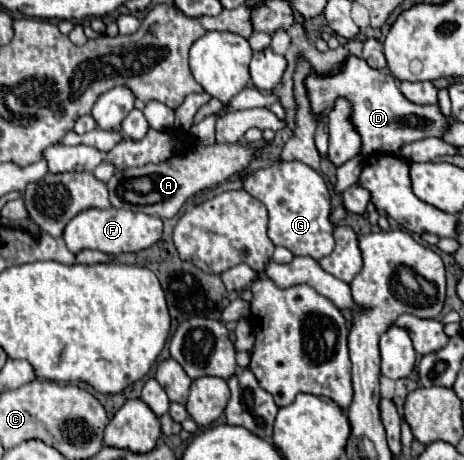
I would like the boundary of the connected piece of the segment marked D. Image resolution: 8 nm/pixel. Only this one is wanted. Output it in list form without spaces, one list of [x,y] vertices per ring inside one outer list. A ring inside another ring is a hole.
[[[348,55],[342,63],[342,71],[332,73],[332,75],[320,75],[312,71],[304,79],[306,95],[310,101],[310,109],[316,119],[326,115],[338,97],[348,99],[352,105],[352,127],[358,131],[362,137],[362,155],[372,155],[372,153],[398,153],[404,145],[412,141],[420,141],[426,137],[442,137],[444,129],[448,127],[448,119],[440,113],[440,107],[436,105],[412,105],[408,101],[392,75],[382,73],[372,69],[364,59]]]

